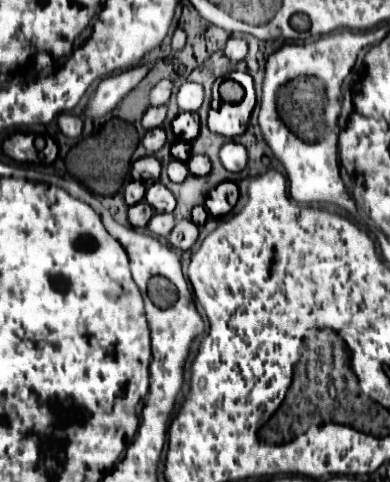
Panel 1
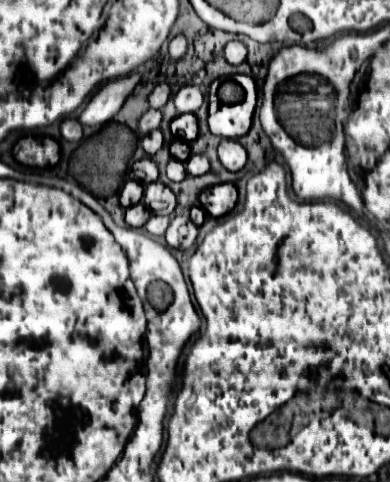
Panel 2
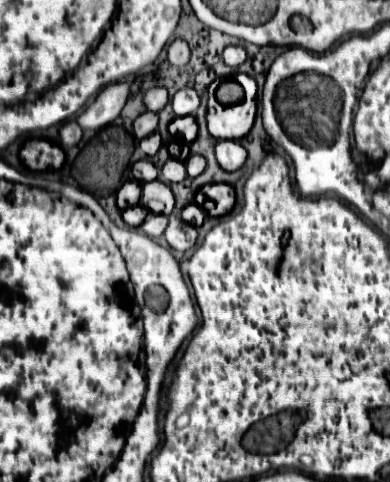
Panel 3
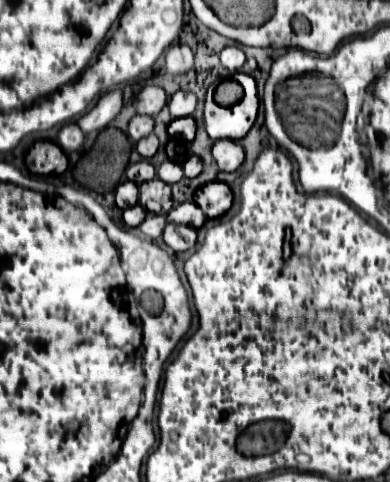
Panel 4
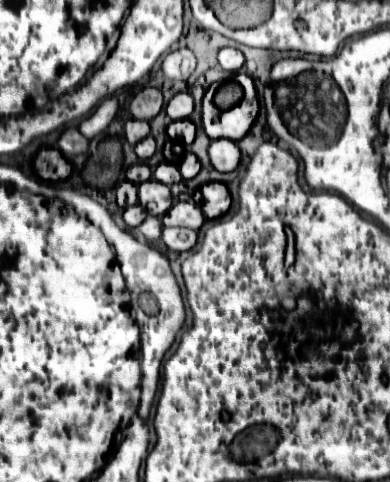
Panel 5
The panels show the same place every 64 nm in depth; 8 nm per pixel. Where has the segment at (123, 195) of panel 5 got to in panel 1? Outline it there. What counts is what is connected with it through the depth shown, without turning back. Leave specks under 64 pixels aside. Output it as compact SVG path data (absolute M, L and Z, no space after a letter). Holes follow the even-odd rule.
M132 180L132 182L126 186L126 190L124 190L124 200L126 200L128 206L132 206L132 204L142 202L142 200L144 200L144 194L146 194L146 186L144 186L144 182Z

